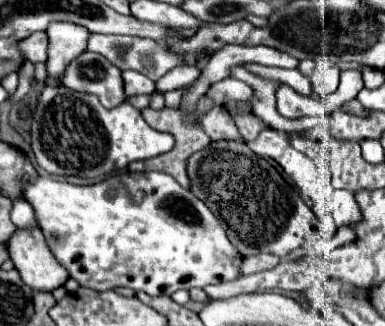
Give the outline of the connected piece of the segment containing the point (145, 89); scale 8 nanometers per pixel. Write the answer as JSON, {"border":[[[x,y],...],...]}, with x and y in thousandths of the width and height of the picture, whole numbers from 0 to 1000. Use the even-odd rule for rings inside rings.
{"border":[[[317,218],[317,242],[322,242],[322,279],[332,298],[343,291],[390,291],[405,267],[400,267],[400,248],[384,242],[379,230],[358,224],[358,218]]]}

